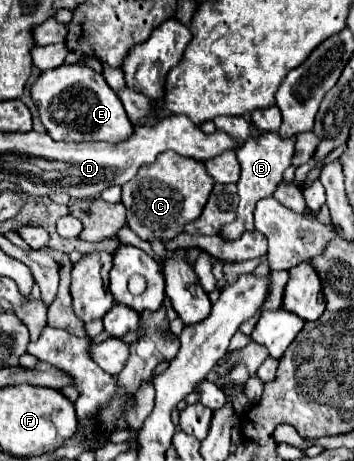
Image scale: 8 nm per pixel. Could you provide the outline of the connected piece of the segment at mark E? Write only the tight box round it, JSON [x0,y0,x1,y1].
[31,64,133,142]

